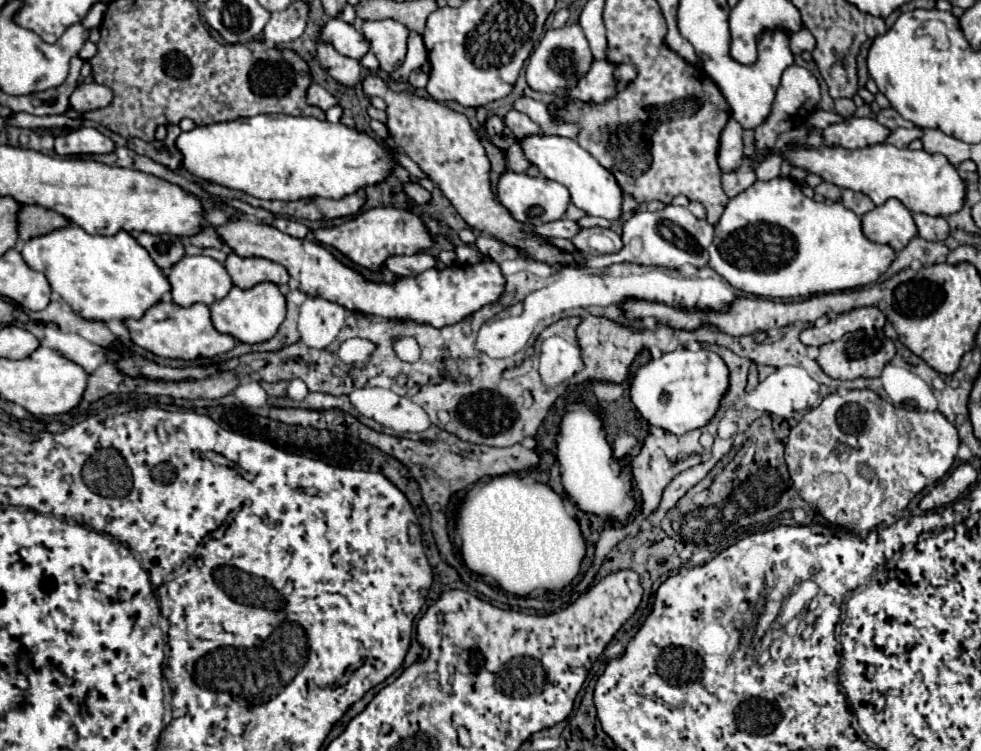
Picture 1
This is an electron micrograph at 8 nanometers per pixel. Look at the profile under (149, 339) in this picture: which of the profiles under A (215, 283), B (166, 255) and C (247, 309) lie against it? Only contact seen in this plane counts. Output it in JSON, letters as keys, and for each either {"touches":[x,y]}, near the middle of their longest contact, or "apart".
{"A":{"touches":[188,305]},"B":"apart","C":{"touches":[217,329]}}

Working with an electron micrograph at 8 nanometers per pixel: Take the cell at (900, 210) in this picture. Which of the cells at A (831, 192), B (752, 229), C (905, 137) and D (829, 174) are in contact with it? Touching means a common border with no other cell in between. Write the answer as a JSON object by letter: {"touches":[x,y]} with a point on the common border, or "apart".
{"A":"apart","B":{"touches":[875,241]},"C":"apart","D":{"touches":[899,201]}}

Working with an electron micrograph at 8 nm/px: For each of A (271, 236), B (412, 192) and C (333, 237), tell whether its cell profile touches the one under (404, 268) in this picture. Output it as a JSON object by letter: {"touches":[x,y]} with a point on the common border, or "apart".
{"A":{"touches":[417,273]},"B":"apart","C":{"touches":[403,254]}}

